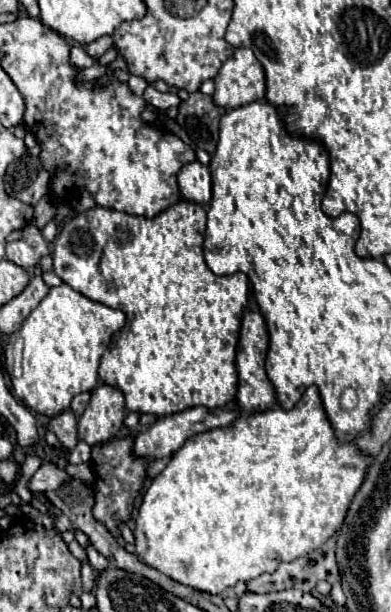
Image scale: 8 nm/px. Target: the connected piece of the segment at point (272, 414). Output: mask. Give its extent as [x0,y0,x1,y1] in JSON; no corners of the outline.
[131,386,371,594]

